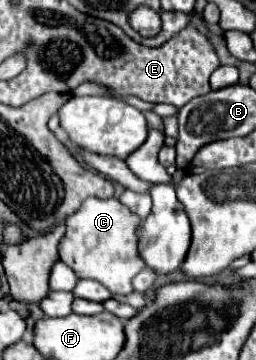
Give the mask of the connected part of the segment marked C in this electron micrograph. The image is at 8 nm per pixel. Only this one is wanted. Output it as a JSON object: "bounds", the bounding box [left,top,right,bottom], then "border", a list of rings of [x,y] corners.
{"bounds":[59,199,145,295],"border":[[[85,199],[81,209],[67,219],[67,233],[59,243],[59,259],[69,265],[79,279],[103,283],[113,295],[129,295],[131,279],[145,267],[137,253],[137,227],[141,219],[117,199]]]}

